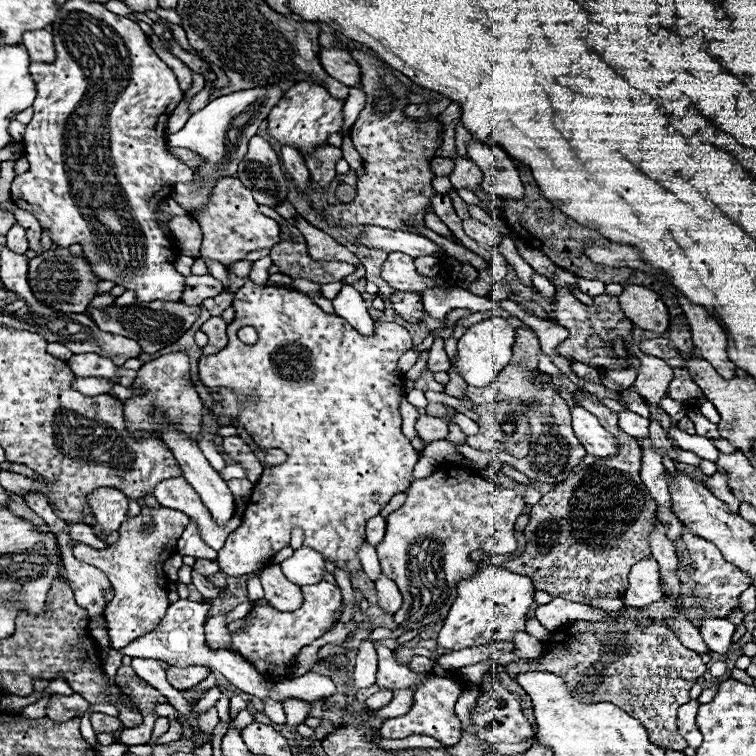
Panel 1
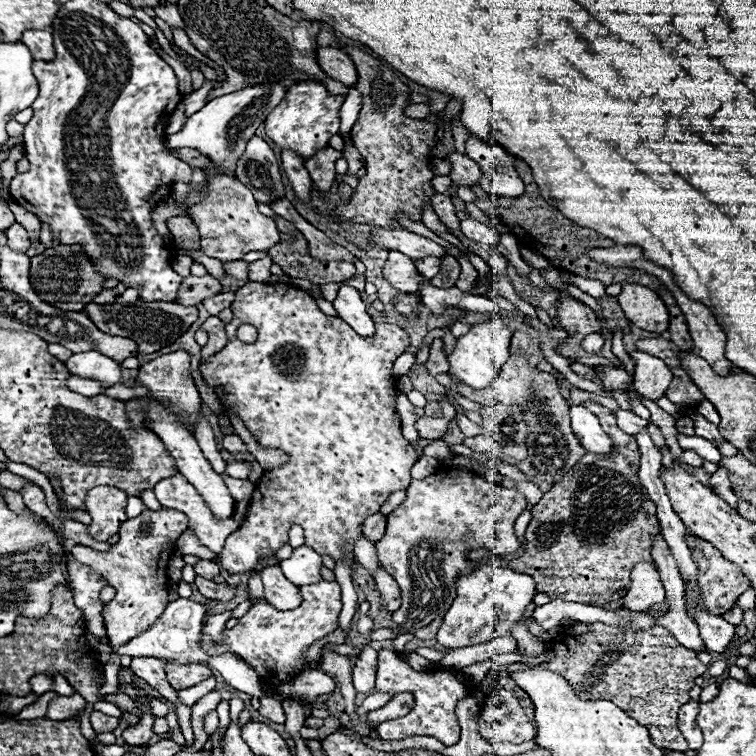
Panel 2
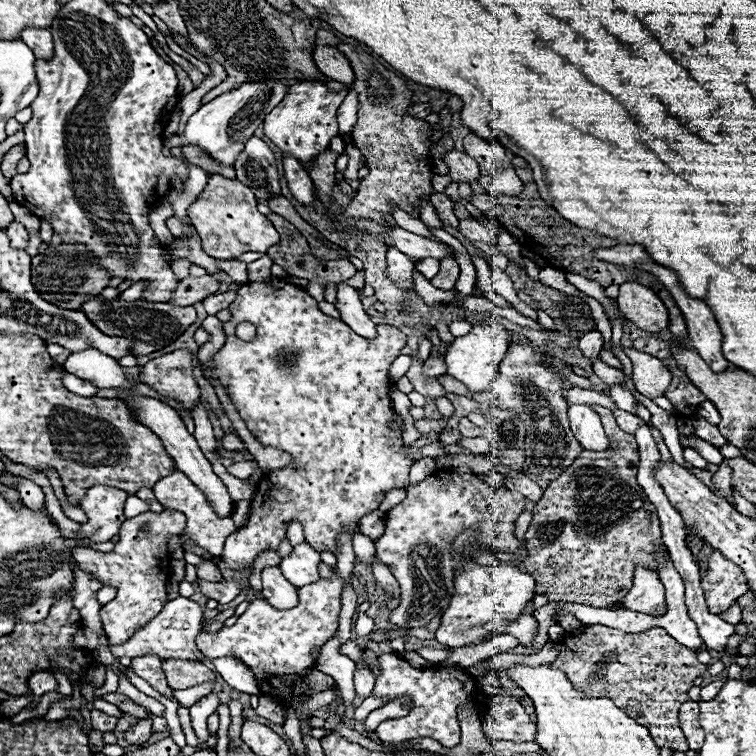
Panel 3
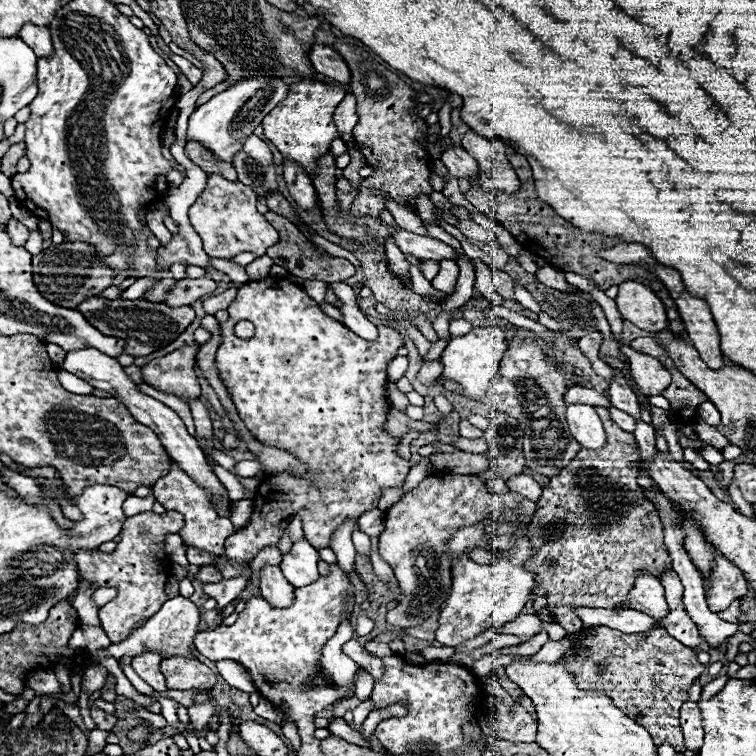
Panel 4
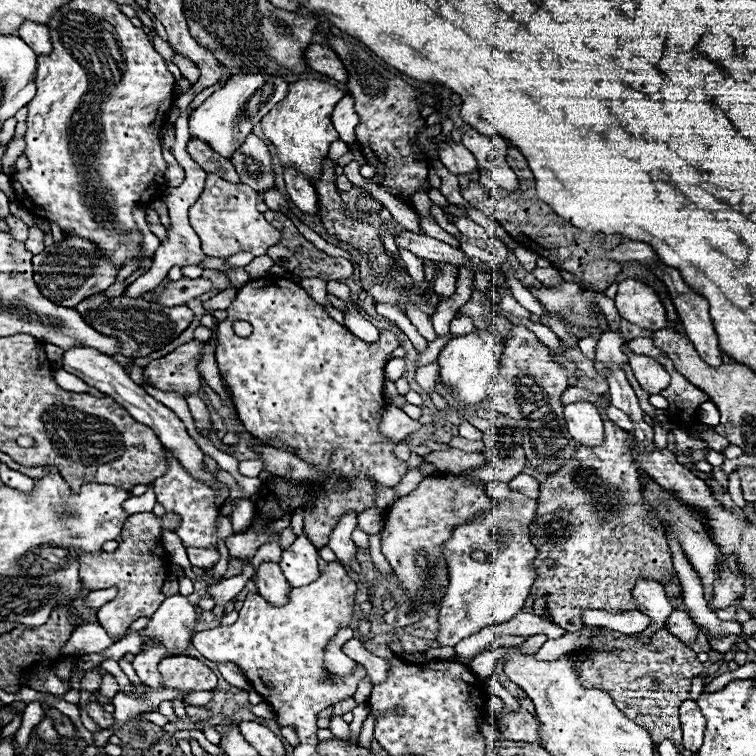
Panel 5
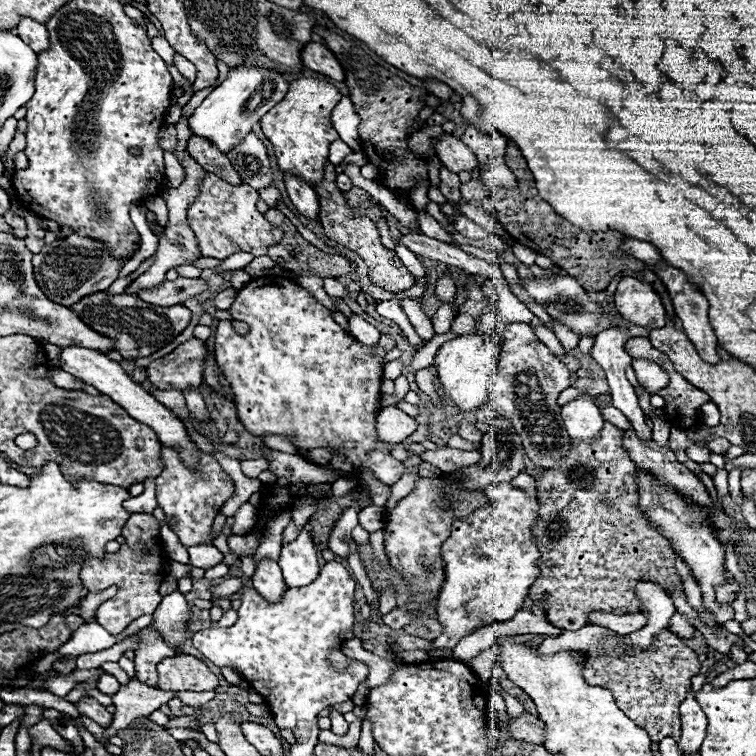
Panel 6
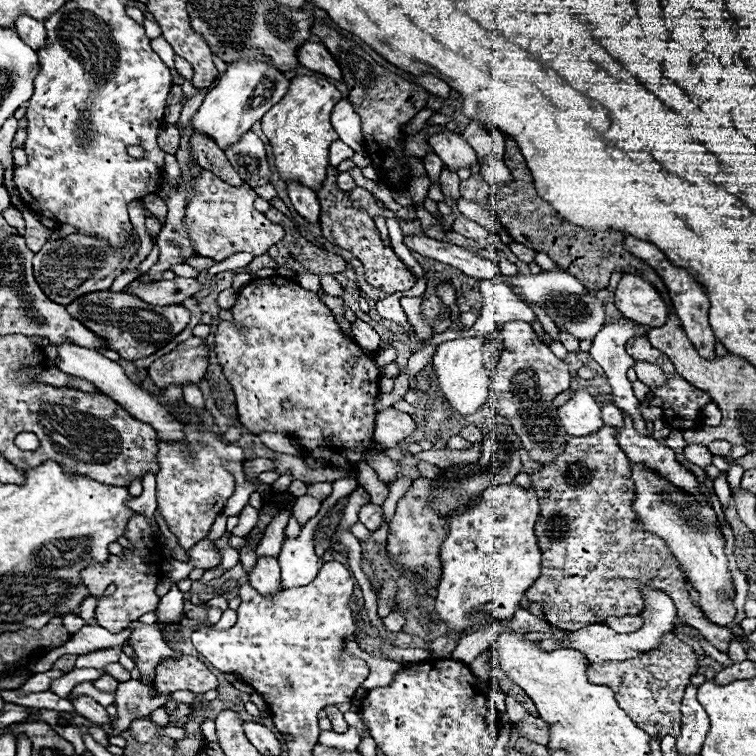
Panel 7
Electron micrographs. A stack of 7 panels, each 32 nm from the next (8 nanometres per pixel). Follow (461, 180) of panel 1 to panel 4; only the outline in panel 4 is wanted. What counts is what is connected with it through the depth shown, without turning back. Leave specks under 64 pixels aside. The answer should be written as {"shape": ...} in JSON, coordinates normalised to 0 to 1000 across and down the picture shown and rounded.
{"shape":[[[595,193],[585,201],[585,209],[587,220],[595,225],[598,233],[608,235],[608,233],[616,233],[616,235],[624,235],[632,230],[632,217],[630,212],[614,198],[614,196],[606,196],[606,193]]]}

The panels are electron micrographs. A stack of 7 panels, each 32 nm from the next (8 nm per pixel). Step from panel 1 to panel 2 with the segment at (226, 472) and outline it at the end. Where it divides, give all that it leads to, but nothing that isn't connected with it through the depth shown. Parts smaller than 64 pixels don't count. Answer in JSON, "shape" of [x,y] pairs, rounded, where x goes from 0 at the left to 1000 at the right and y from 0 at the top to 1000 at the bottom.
{"shape":[[[307,611],[299,616],[299,627],[307,630],[307,632],[317,632],[317,635],[325,635],[328,627],[331,627],[331,616],[325,611]]]}

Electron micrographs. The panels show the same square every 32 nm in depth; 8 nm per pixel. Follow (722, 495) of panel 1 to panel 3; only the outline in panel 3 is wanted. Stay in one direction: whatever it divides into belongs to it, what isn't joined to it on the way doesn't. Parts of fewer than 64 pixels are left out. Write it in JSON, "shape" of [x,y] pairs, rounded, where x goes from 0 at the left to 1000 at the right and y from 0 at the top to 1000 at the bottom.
{"shape":[[[955,611],[952,614],[952,619],[950,619],[950,624],[944,627],[944,632],[942,632],[942,638],[947,640],[947,646],[966,661],[966,667],[971,667],[971,659],[968,659],[968,648],[966,648],[966,630],[968,630],[968,619],[960,614],[960,611]]]}

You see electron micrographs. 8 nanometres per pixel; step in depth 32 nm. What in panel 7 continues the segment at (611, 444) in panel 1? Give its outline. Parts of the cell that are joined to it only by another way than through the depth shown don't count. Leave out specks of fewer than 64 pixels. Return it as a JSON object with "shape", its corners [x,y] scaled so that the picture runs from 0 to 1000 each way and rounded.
{"shape":[[[772,513],[759,516],[754,529],[738,537],[738,553],[754,577],[778,577],[791,571],[799,561],[794,553],[794,537]]]}

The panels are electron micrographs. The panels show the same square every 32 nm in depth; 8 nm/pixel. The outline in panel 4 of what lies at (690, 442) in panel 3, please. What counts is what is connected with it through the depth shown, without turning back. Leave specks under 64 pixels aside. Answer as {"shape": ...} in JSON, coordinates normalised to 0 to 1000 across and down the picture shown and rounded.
{"shape":[[[929,590],[929,603],[931,603],[931,608],[934,611],[939,611],[942,616],[950,616],[952,611],[958,611],[958,603],[955,603],[955,598],[950,598],[950,595],[944,595],[942,590]]]}

